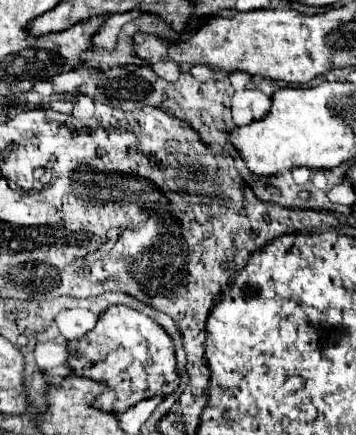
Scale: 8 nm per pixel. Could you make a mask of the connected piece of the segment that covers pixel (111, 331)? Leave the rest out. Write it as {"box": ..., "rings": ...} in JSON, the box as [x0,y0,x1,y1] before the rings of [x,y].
{"box":[67,305,179,415],"rings":[[[125,305],[105,309],[85,337],[67,343],[67,351],[67,365],[73,373],[105,385],[105,391],[93,401],[93,407],[113,415],[127,411],[143,399],[169,395],[179,387],[171,337],[153,319]]]}

